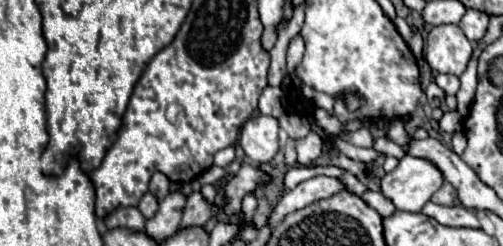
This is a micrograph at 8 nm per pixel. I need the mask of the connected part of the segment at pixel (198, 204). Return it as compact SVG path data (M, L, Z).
M192 192L186 200L184 206L184 214L182 214L182 222L180 222L180 230L192 228L192 226L204 226L208 222L210 216L214 216L218 212L218 208L208 206L202 198L200 192Z

